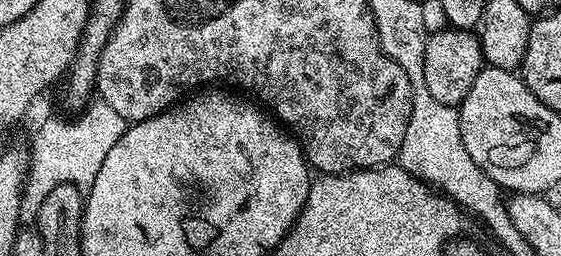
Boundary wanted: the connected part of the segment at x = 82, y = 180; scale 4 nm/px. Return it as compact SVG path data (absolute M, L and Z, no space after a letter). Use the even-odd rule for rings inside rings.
M100 100L90 101L87 109L76 117L78 118L74 122L49 118L34 132L28 176L25 178L24 192L18 206L20 221L34 221L43 200L59 184L71 183L81 188L88 187L95 180L95 172L99 172L107 152L111 152L111 144L116 144L127 128L127 123L119 116L119 112L115 112L111 104Z

